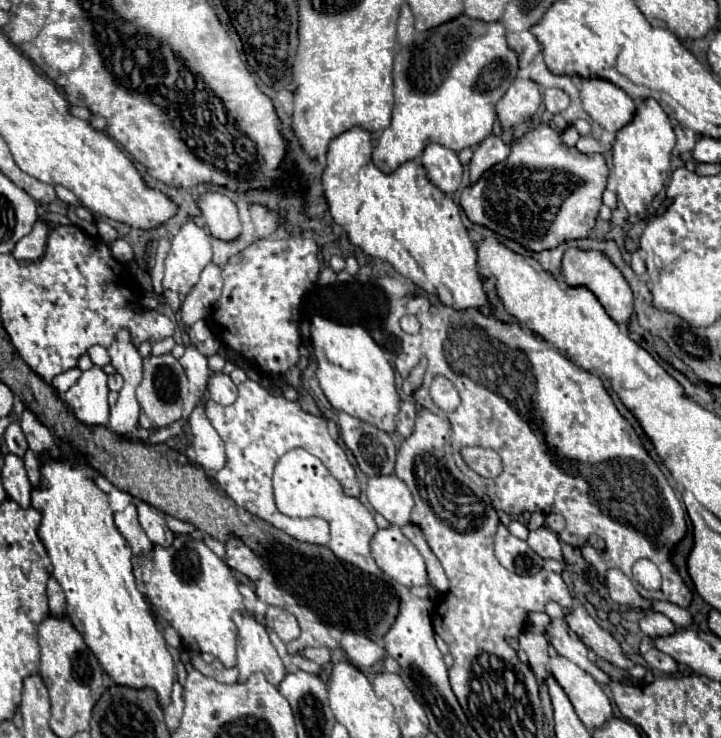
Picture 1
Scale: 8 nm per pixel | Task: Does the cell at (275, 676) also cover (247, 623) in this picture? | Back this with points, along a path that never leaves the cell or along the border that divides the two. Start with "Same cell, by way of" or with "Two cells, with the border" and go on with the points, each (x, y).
Same cell, by way of (259, 647)

